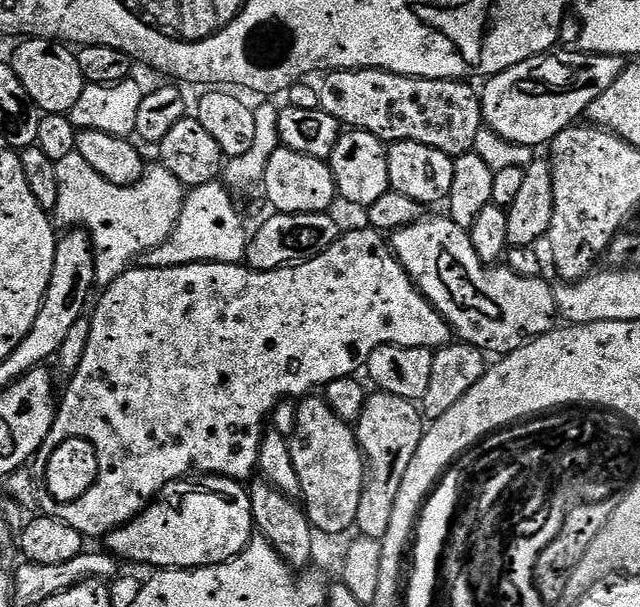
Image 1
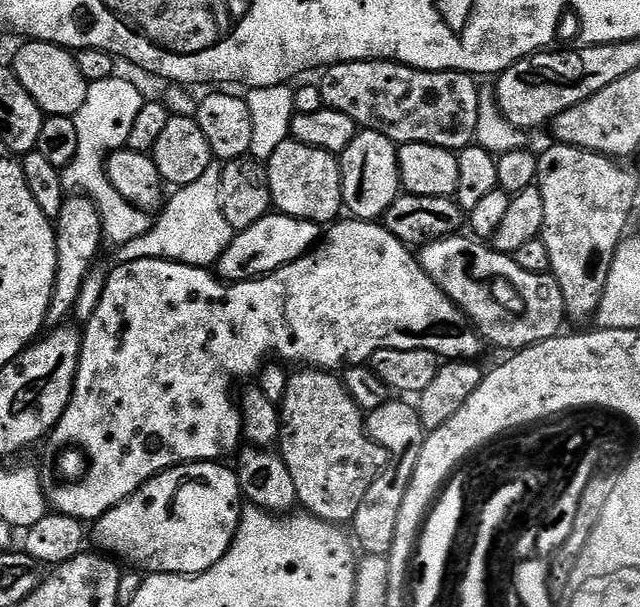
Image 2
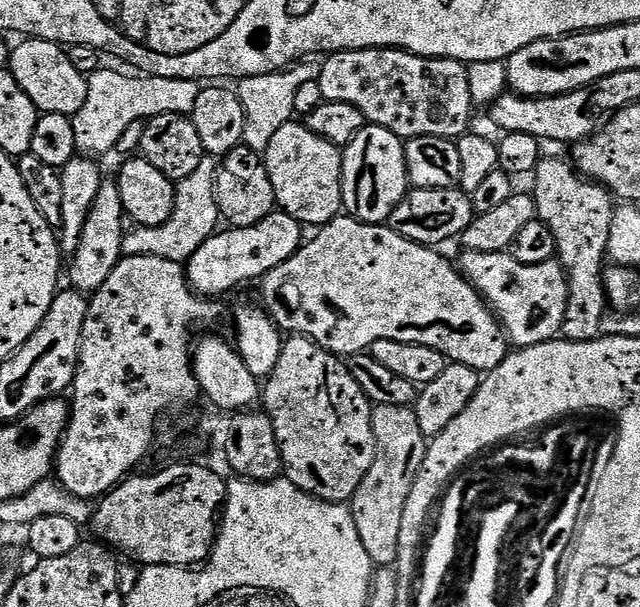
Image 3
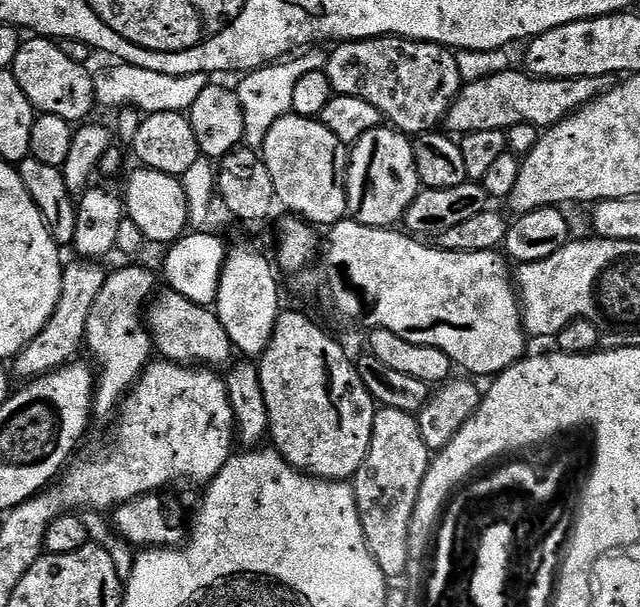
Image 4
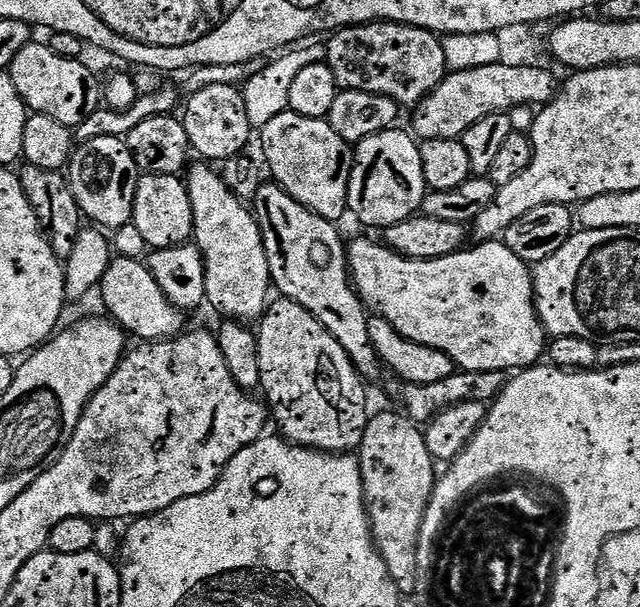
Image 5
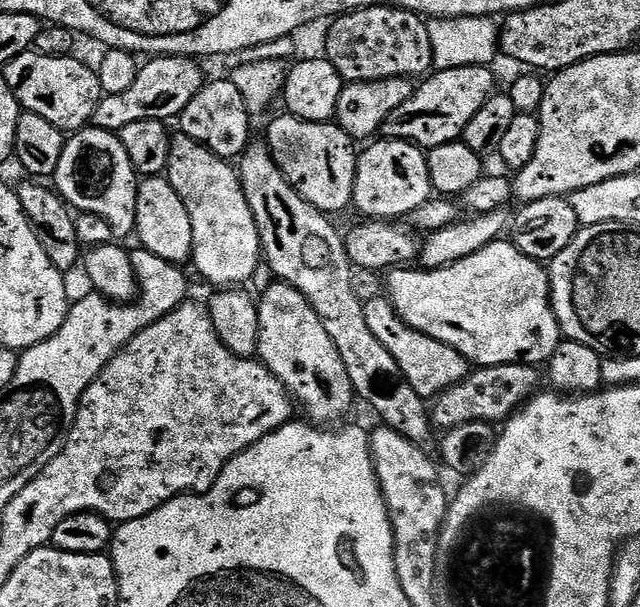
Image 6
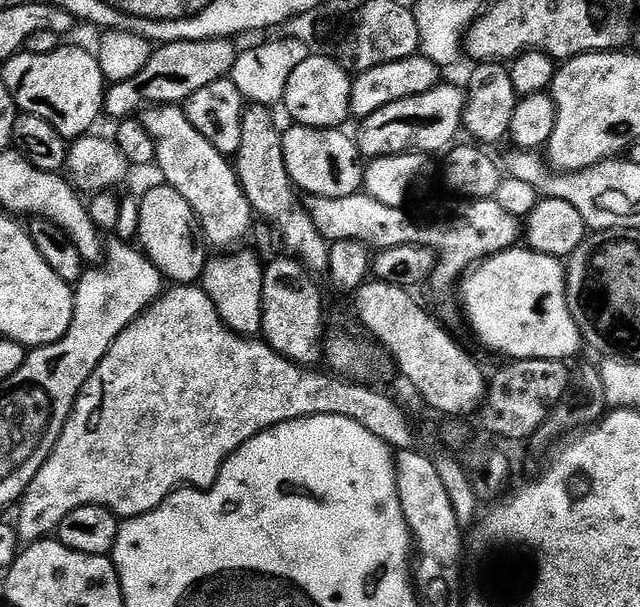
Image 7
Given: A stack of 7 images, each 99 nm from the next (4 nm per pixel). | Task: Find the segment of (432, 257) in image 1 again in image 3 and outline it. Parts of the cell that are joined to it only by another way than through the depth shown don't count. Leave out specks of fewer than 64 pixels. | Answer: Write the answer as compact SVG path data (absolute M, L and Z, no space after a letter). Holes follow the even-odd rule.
M464 250L461 253L458 259L460 272L479 290L516 348L538 346L560 336L568 301L568 273L559 259L553 258L541 264L523 264L508 252L482 254Z

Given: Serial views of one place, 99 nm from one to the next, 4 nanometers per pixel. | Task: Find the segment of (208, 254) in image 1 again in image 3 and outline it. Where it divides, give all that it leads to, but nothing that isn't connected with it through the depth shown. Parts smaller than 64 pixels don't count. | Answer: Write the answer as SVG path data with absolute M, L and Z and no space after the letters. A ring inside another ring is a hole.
M206 154L202 162L198 162L198 170L194 170L190 178L182 178L176 184L174 214L162 226L136 226L125 231L122 242L123 255L153 256L166 258L175 264L184 264L194 254L194 250L198 250L202 242L206 242L206 238L216 235L222 224L219 204L216 201L217 167L217 157Z

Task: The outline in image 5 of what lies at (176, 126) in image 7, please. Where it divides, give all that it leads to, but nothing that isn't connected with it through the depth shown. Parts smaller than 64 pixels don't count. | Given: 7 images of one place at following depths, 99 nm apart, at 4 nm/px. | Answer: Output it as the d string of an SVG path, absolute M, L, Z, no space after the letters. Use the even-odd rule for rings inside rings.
M204 162L196 163L200 164L193 163L187 169L186 183L190 206L194 210L194 243L204 259L207 307L217 308L224 318L241 322L259 321L270 303L268 292L272 278L260 224L253 209L232 192L215 167Z

